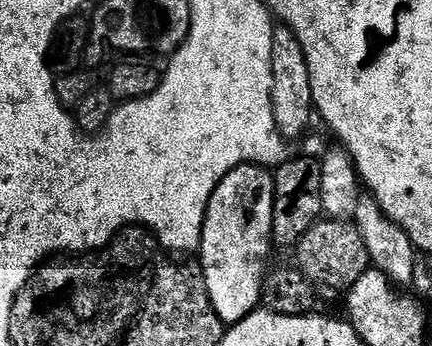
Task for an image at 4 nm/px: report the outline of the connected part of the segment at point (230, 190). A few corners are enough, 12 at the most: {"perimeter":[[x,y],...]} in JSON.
{"perimeter":[[243,163],[215,186],[199,255],[225,325],[260,306],[274,174]]}

